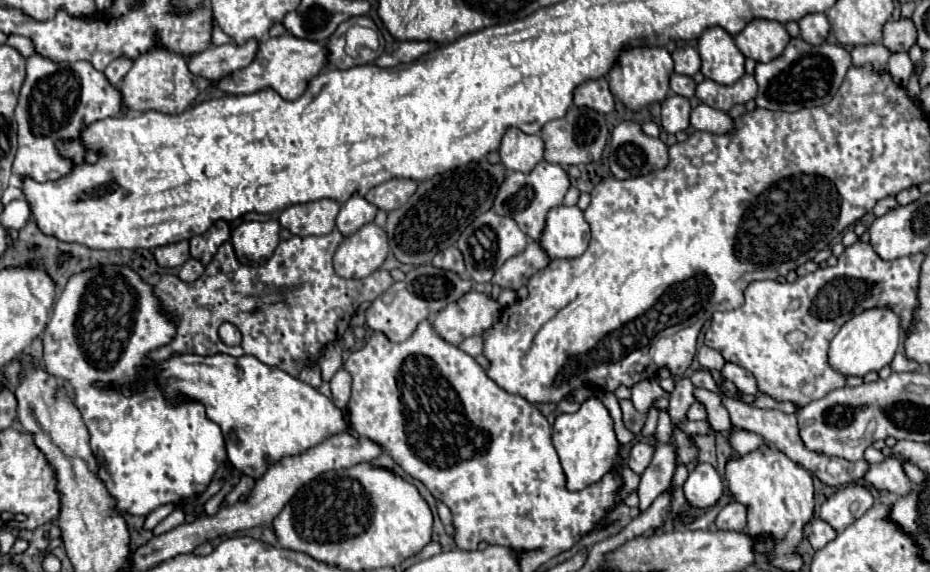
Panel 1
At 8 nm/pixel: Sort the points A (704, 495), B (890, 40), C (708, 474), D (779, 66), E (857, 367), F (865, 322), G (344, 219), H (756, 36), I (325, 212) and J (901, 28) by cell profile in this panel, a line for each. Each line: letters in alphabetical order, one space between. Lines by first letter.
A C
B J
D
E F
G
H
I

